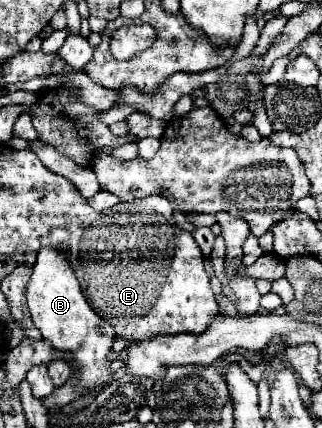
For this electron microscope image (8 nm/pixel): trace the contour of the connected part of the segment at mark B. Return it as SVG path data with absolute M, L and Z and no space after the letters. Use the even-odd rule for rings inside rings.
M40 249L32 269L34 271L30 277L26 297L34 325L40 329L42 337L50 341L50 345L54 345L54 349L70 353L70 359L78 365L80 373L80 379L76 383L78 391L86 393L94 391L100 385L106 385L112 379L108 355L112 353L114 341L118 339L116 331L88 305L64 253L54 249Z

